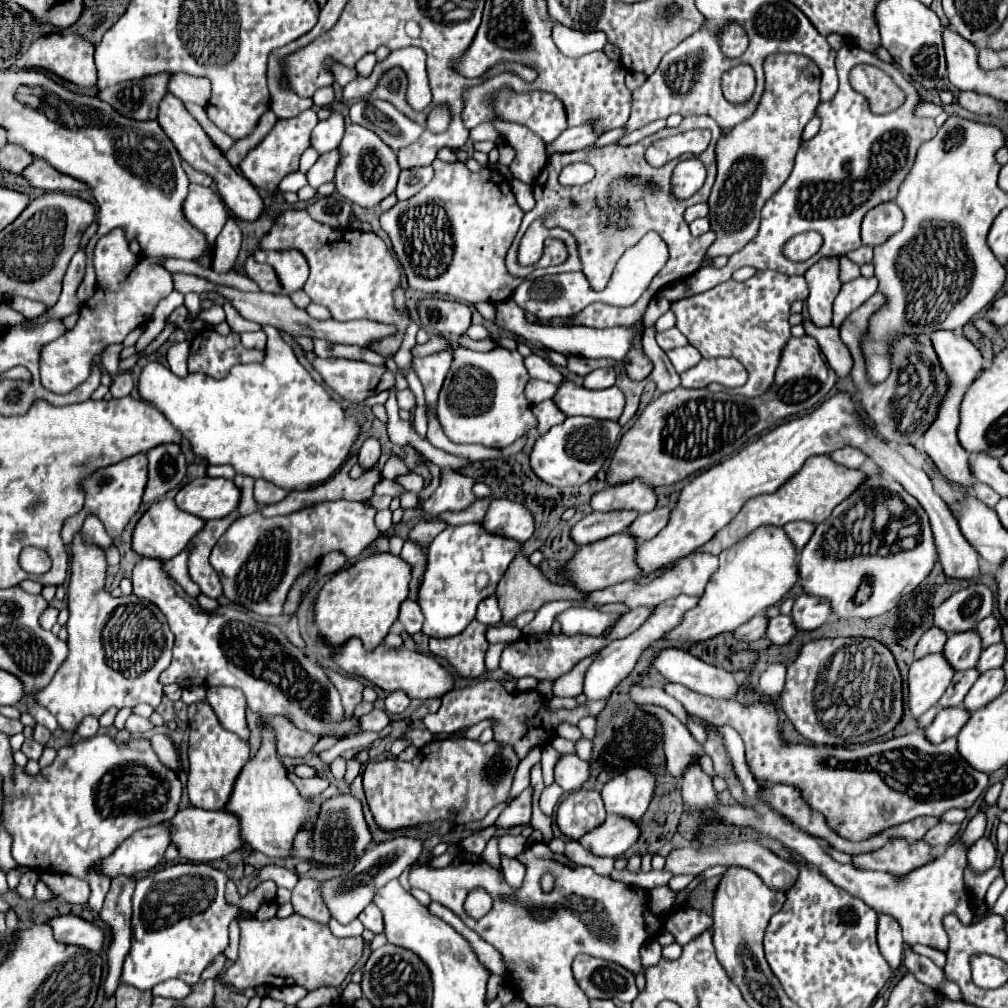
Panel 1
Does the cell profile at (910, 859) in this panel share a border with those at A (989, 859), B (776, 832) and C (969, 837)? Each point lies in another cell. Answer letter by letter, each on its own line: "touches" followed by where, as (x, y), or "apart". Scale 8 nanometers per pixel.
A: apart
B: touches (892, 872)
C: apart

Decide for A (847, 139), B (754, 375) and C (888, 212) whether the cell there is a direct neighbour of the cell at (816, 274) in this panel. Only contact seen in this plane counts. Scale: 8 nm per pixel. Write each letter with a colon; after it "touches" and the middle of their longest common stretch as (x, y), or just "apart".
A: touches (820, 260)
B: touches (807, 286)
C: apart

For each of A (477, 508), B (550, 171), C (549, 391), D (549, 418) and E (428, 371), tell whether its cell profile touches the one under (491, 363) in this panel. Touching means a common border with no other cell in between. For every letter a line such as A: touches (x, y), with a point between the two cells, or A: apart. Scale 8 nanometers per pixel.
A: apart
B: apart
C: touches (525, 393)
D: touches (535, 416)
E: touches (444, 378)

